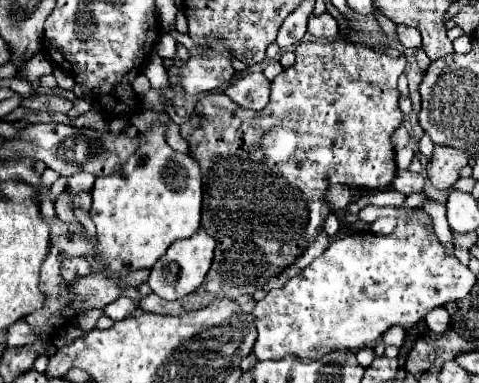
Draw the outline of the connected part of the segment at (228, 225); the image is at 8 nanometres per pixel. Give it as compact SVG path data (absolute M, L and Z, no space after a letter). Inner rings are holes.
M344 40L300 42L294 52L296 64L284 68L274 78L270 102L262 112L240 108L226 94L218 92L198 100L188 122L180 126L180 134L190 144L192 158L202 170L202 228L206 232L222 232L222 236L218 238L214 264L202 282L202 288L174 302L166 302L156 294L142 296L142 310L178 316L190 310L200 310L214 298L226 296L236 300L242 294L252 294L254 290L262 288L268 278L294 264L294 260L316 240L318 228L324 226L326 216L332 212L324 202L324 192L332 184L370 188L390 186L394 182L396 162L390 136L396 126L402 124L396 80L404 72L406 56L400 54L398 58L392 58Z

